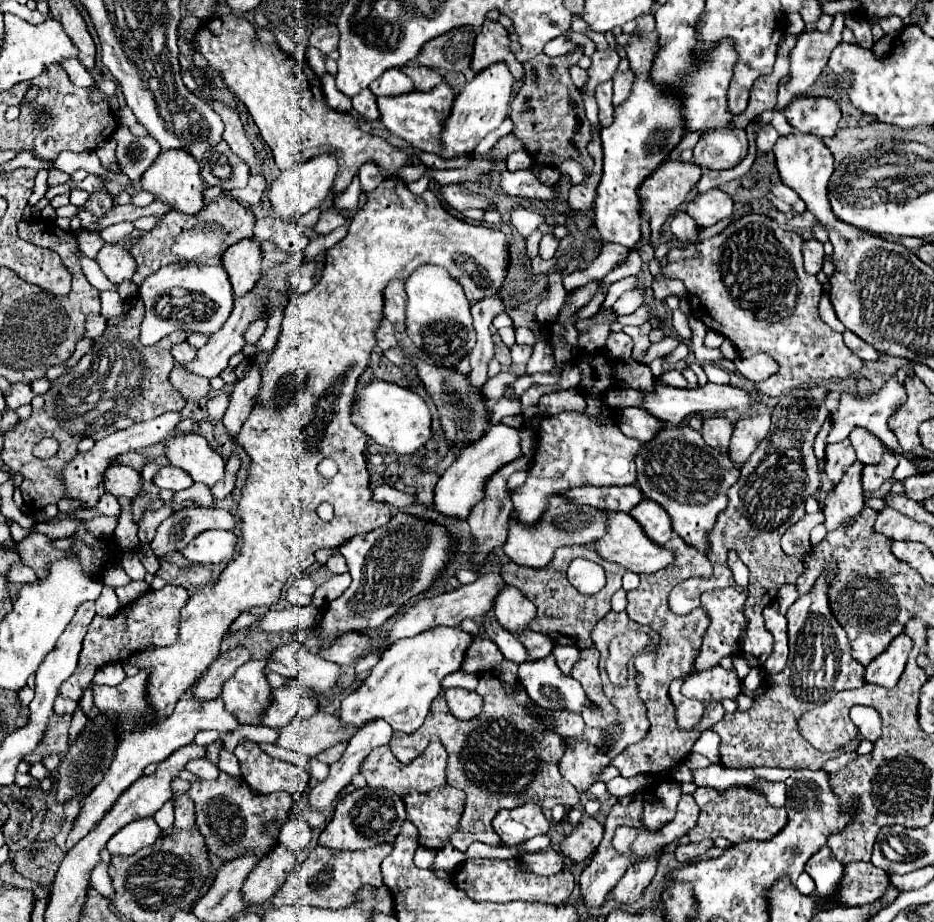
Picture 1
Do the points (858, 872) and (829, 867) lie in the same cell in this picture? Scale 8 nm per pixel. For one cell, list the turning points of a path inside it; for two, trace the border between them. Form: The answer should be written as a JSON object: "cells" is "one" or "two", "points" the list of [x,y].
{"cells":"two","points":[[833,903],[833,899],[836,897],[836,892],[840,889],[840,880],[843,878],[844,875],[844,866]]}

